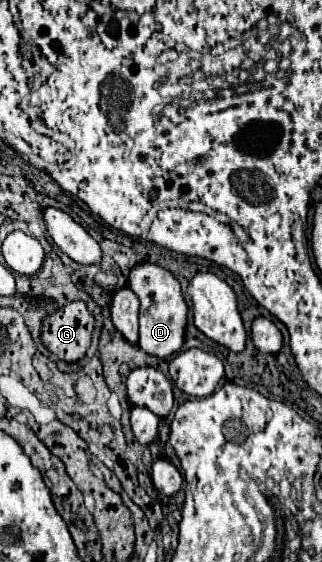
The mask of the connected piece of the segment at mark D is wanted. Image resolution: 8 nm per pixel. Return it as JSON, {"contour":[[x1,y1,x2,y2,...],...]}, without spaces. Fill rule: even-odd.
{"contour":[[143,263,143,265,137,265,131,271,131,289,139,297,140,302,139,347,145,353,155,355,155,357,169,357,169,355,177,353,183,347,183,341,185,341,185,325,187,325,187,303,185,303,185,299,181,295,179,281,169,271,165,271,163,267,153,265,153,263]]}

